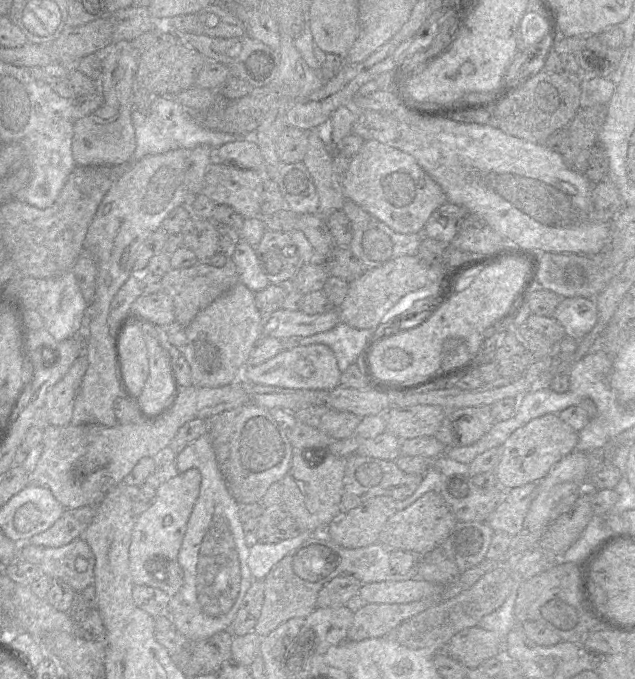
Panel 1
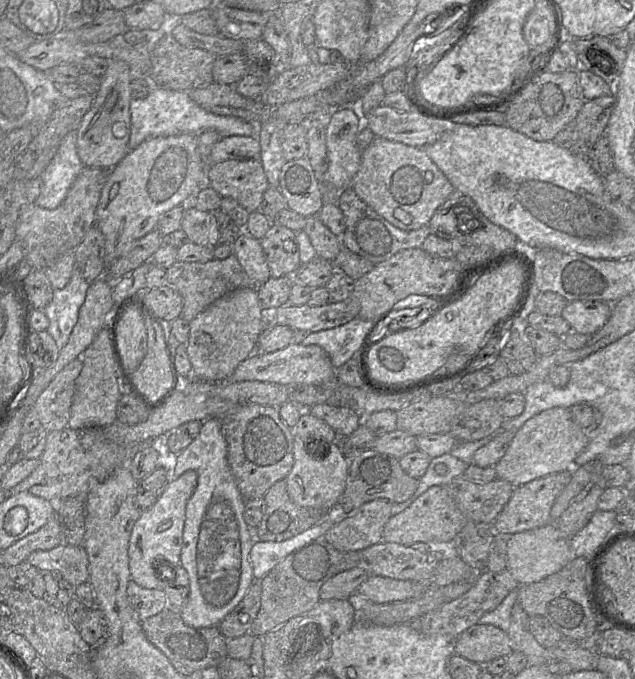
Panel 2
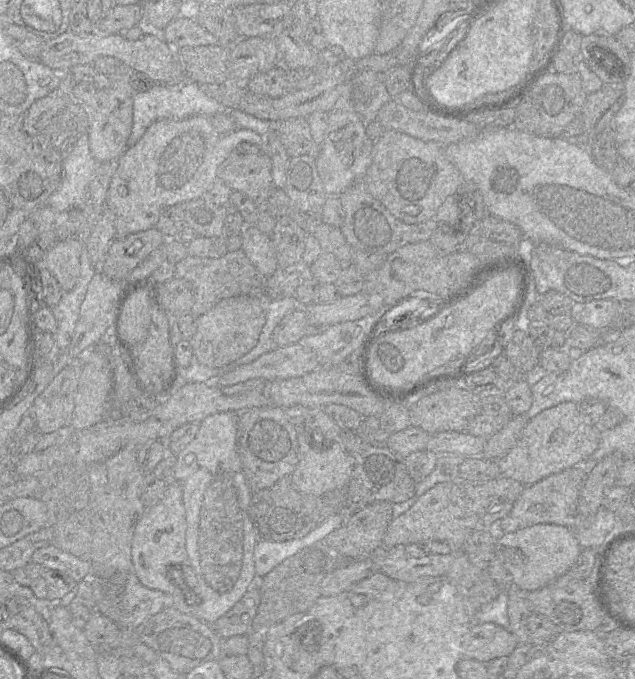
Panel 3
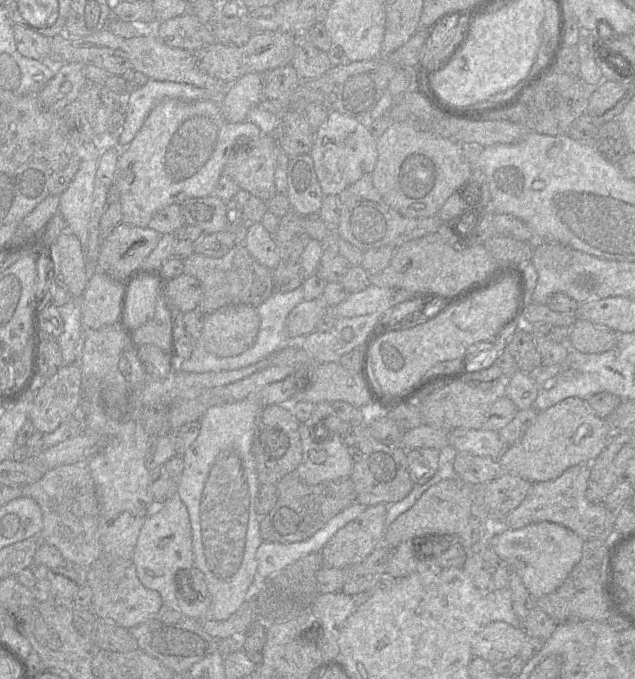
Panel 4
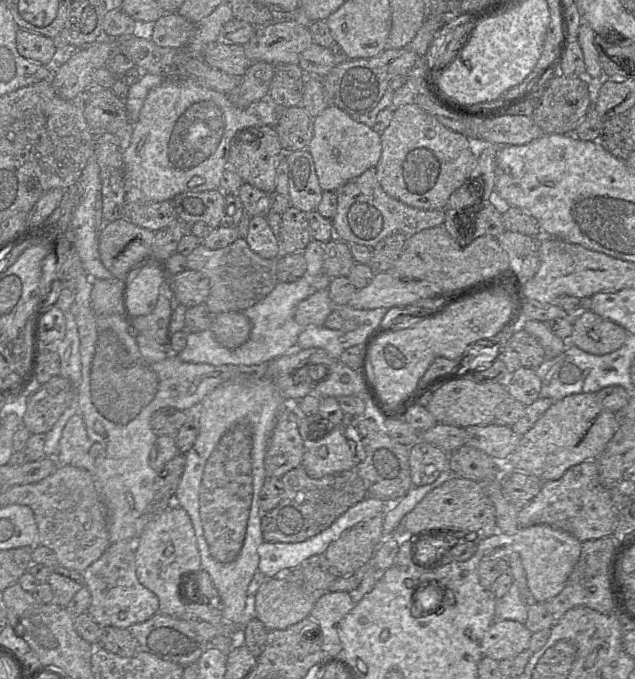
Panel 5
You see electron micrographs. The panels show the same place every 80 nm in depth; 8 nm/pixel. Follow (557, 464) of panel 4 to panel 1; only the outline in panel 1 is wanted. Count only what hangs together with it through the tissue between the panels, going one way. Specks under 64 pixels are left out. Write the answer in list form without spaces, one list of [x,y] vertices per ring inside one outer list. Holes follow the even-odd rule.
[[[549,413],[532,419],[503,443],[501,457],[492,471],[498,486],[506,490],[538,483],[554,464],[575,450],[577,443],[578,432],[562,421],[558,414]]]

